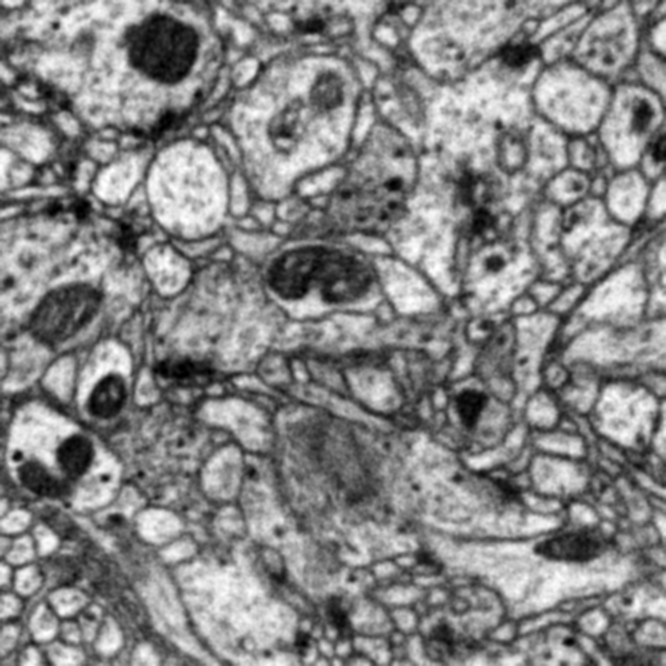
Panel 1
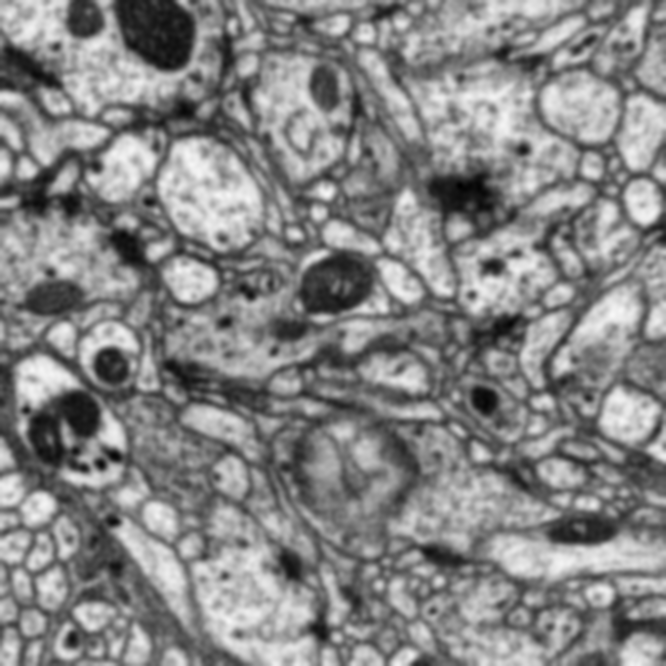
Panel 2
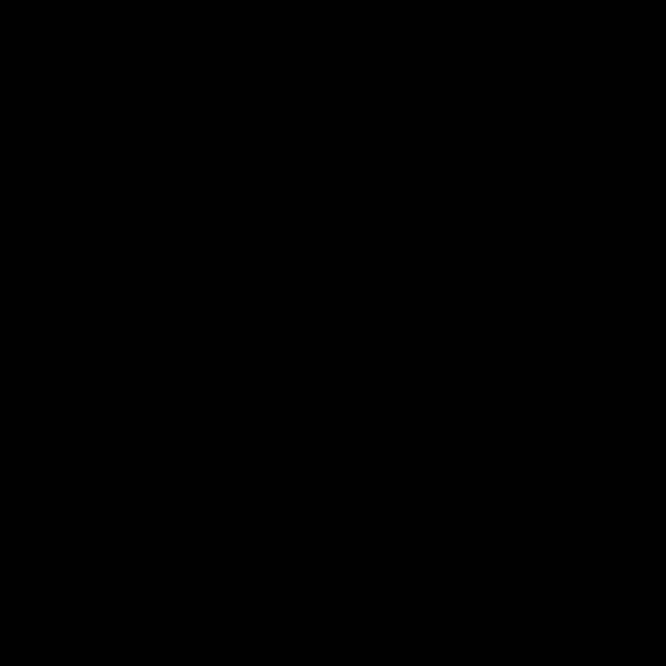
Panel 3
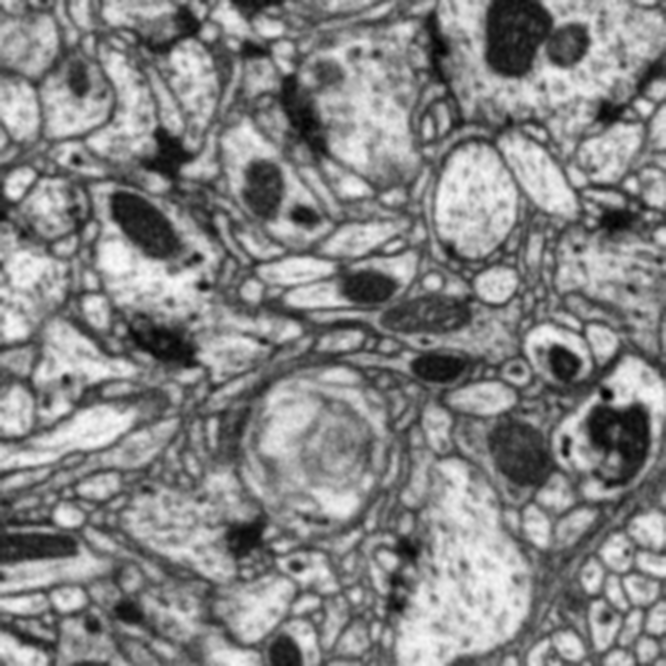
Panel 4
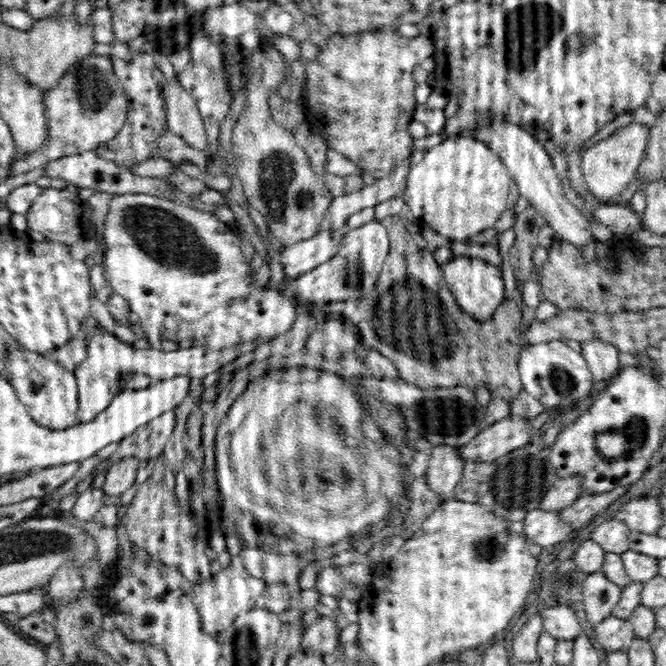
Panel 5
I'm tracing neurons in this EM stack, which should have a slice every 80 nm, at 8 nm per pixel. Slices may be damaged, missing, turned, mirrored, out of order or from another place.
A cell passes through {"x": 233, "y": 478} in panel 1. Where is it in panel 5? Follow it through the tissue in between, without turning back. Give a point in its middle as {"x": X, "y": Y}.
{"x": 447, "y": 467}

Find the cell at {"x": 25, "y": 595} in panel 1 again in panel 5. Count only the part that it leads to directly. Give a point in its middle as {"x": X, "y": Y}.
{"x": 600, "y": 596}

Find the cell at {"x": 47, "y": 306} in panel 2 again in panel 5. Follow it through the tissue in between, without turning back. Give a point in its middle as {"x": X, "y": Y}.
{"x": 637, "y": 279}

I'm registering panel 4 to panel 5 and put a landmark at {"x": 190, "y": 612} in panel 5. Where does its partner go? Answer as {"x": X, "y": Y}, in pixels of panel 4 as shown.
{"x": 222, "y": 617}

